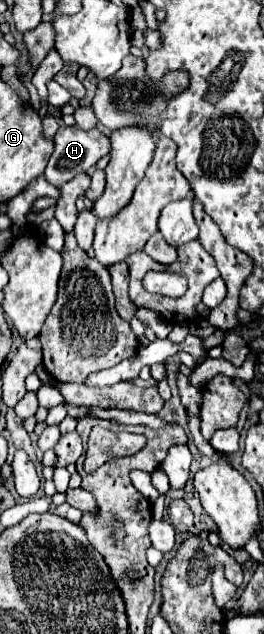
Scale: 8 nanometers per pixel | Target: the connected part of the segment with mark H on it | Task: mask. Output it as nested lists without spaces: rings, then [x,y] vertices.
[[[60,126],[44,176],[50,184],[62,186],[76,174],[88,172],[108,152],[110,140],[98,128],[78,130],[76,126]]]

